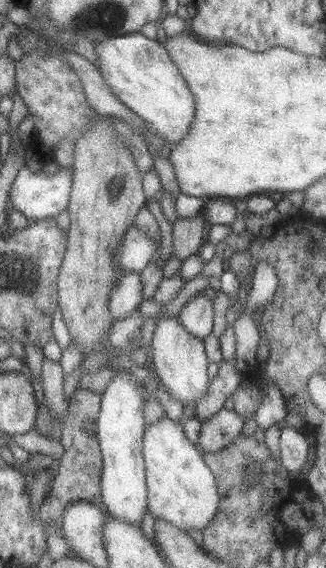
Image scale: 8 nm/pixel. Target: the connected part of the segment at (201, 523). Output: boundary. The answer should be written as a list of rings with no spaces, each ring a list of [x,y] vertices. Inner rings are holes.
[[[166,416],[144,426],[142,436],[143,467],[148,511],[153,519],[166,521],[171,526],[184,530],[202,528],[214,518],[218,510],[216,483],[203,460],[203,451],[183,433],[178,422]]]

